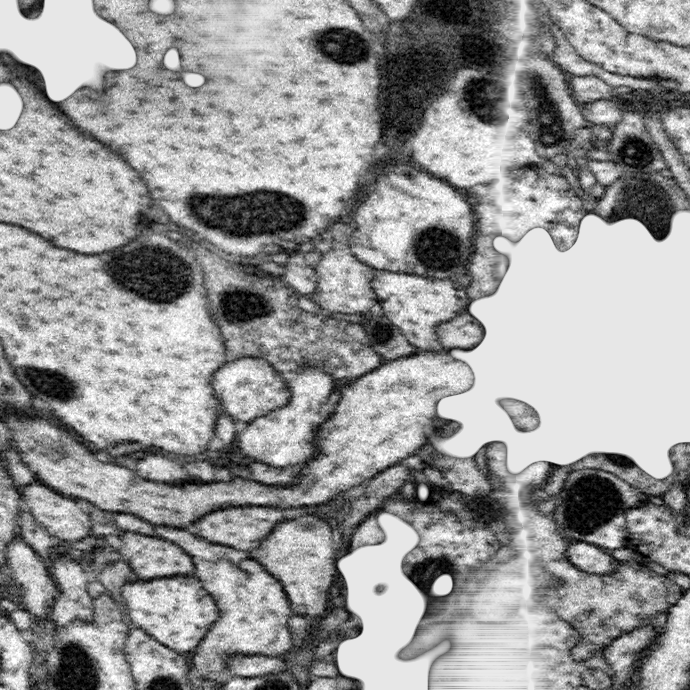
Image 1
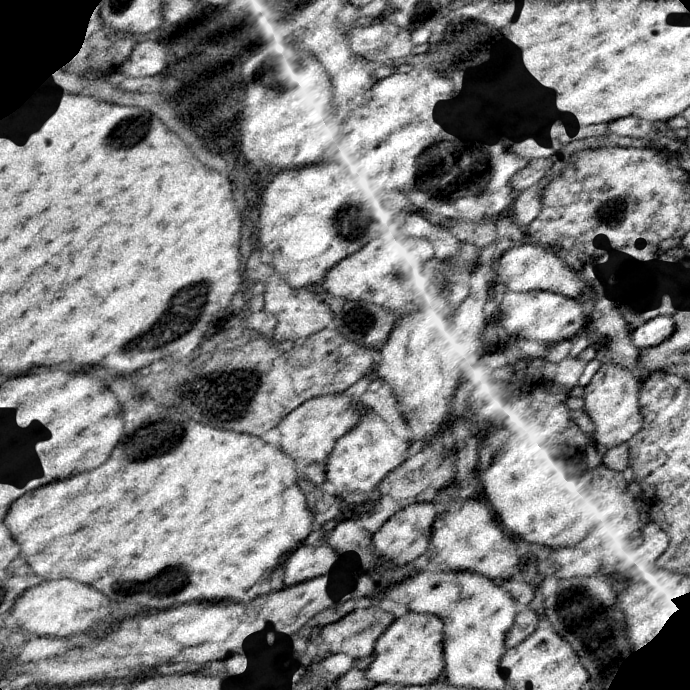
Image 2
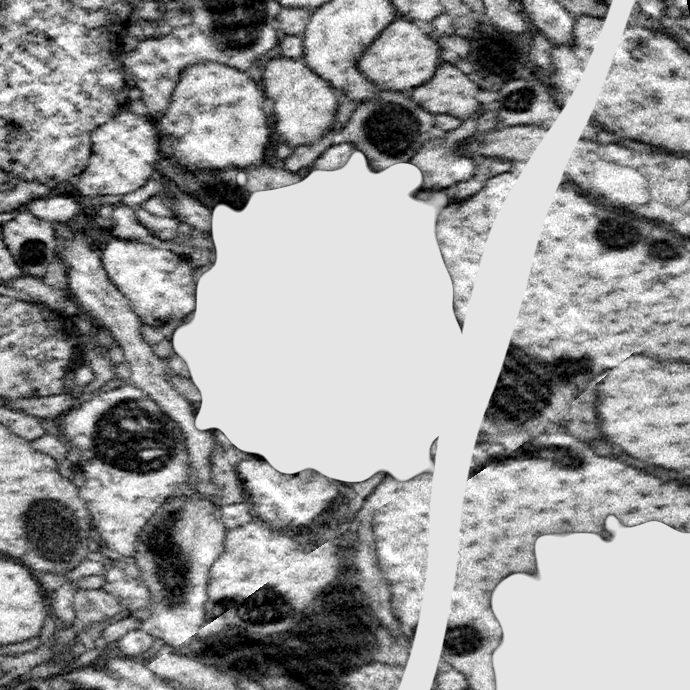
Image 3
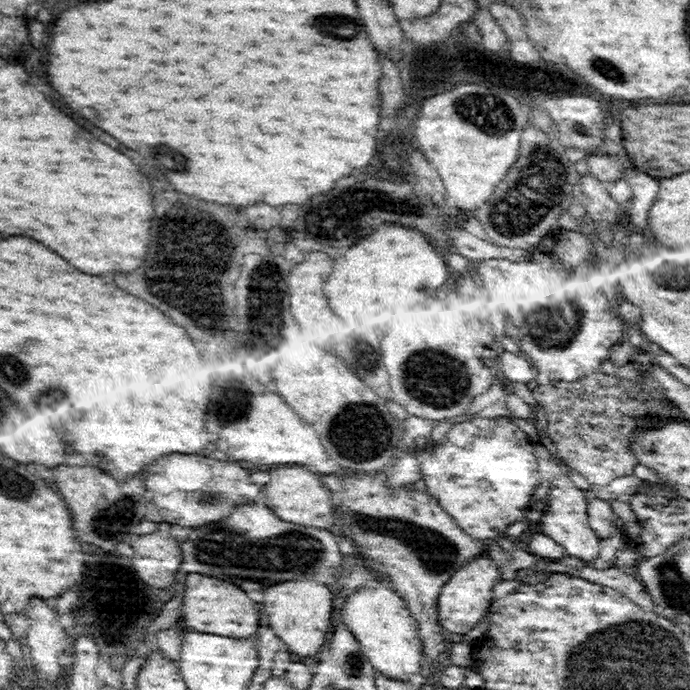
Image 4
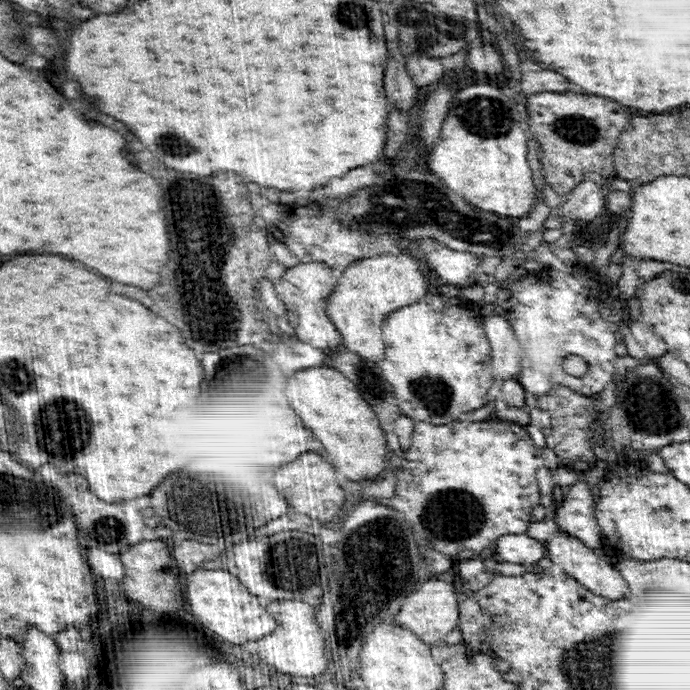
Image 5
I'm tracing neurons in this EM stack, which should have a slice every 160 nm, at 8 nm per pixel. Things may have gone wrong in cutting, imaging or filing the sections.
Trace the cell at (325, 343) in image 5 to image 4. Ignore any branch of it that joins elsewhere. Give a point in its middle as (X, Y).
(310, 308)

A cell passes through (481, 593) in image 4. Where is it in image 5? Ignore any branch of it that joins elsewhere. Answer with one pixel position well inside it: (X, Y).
(432, 611)

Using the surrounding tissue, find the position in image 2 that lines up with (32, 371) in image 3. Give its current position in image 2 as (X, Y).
(581, 186)

